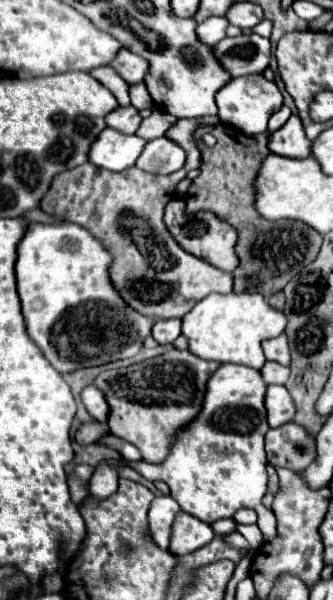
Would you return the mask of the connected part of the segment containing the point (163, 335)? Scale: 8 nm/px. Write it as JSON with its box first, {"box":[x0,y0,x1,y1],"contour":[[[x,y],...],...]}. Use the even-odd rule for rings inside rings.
{"box":[152,319,180,345],"contour":[[[168,319],[168,321],[156,321],[152,327],[152,337],[160,345],[172,343],[180,335],[180,321],[178,319]]]}

